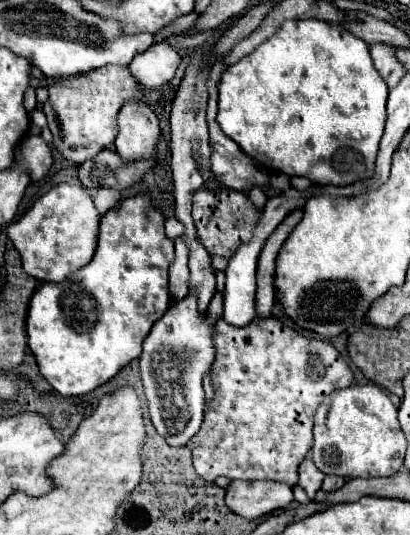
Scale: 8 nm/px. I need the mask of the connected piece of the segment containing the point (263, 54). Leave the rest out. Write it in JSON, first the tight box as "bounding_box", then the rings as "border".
{"bounding_box":[216,19,388,185],"border":[[[302,19],[302,21],[282,23],[282,27],[278,29],[276,35],[272,35],[270,39],[260,43],[252,53],[248,53],[244,59],[230,65],[222,73],[222,79],[218,83],[218,93],[220,93],[220,99],[218,99],[216,121],[218,121],[220,129],[224,131],[226,137],[234,139],[242,147],[242,151],[248,157],[252,157],[254,161],[258,161],[262,167],[282,171],[290,177],[294,177],[294,175],[308,177],[316,185],[350,185],[354,181],[368,181],[374,175],[374,161],[376,161],[376,153],[378,153],[378,143],[380,143],[382,133],[384,133],[384,123],[386,123],[388,87],[386,87],[384,79],[378,75],[378,71],[374,69],[368,45],[362,39],[358,39],[356,35],[352,35],[350,31],[342,29],[340,25],[330,25],[330,23],[318,21],[318,19]]]}

